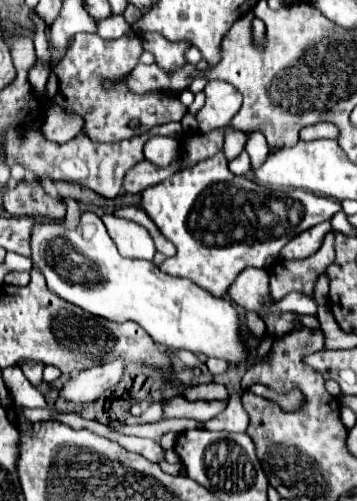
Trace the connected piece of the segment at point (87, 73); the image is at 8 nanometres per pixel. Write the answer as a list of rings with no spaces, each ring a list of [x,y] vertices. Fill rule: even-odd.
[[[75,34],[67,54],[63,60],[53,66],[49,82],[47,82],[47,94],[53,104],[65,106],[85,120],[85,132],[89,138],[99,142],[117,142],[123,138],[131,138],[137,134],[129,124],[131,120],[139,120],[139,132],[147,132],[153,126],[167,124],[167,122],[179,122],[187,108],[179,100],[167,100],[161,92],[149,92],[149,94],[133,94],[121,86],[115,90],[105,90],[101,82],[105,78],[123,78],[127,72],[133,70],[133,66],[139,62],[139,56],[143,54],[143,46],[139,44],[137,34],[127,34],[117,40],[103,40],[97,34]]]

